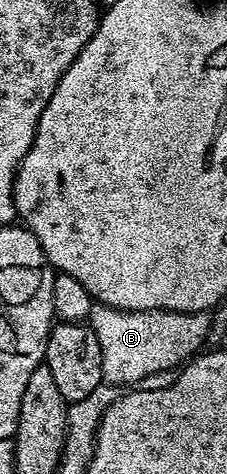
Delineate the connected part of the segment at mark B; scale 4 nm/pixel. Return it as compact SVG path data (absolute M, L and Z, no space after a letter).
M96 303L86 324L94 331L102 350L105 382L115 387L136 387L150 375L179 370L197 356L208 340L210 317L207 312L175 313L165 309L122 311Z

